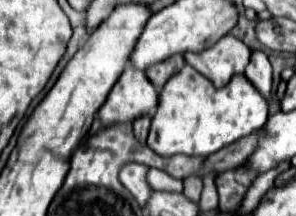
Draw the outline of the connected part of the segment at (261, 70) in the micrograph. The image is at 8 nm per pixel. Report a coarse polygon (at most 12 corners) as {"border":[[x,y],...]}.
{"border":[[254,50],[244,76],[272,102],[272,66]]}

